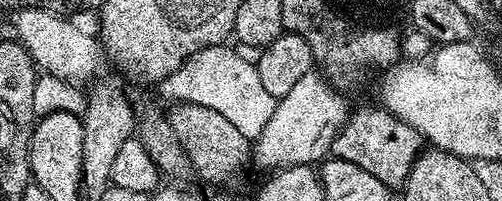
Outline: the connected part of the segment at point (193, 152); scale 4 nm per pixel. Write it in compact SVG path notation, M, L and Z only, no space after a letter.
M176 102L171 109L165 120L187 155L188 164L199 170L201 178L223 183L233 178L246 165L247 159L249 163L253 155L252 140L247 139L228 118L199 104Z

